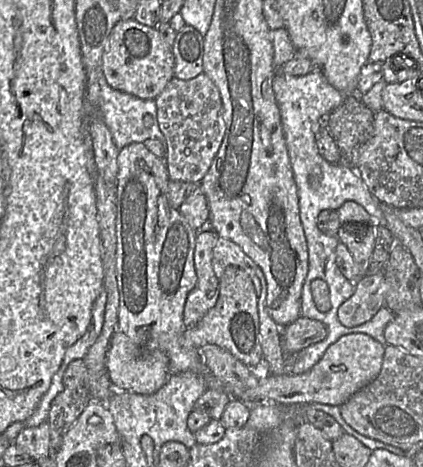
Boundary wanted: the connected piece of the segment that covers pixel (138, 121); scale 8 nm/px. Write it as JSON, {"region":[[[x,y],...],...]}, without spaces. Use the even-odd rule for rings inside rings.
{"region":[[[102,66],[89,70],[85,93],[85,132],[87,133],[87,117],[97,115],[102,118],[110,130],[116,147],[121,150],[130,143],[144,143],[147,139],[157,139],[163,144],[165,137],[157,121],[156,100],[144,100],[134,95],[113,89],[106,81]]]}

